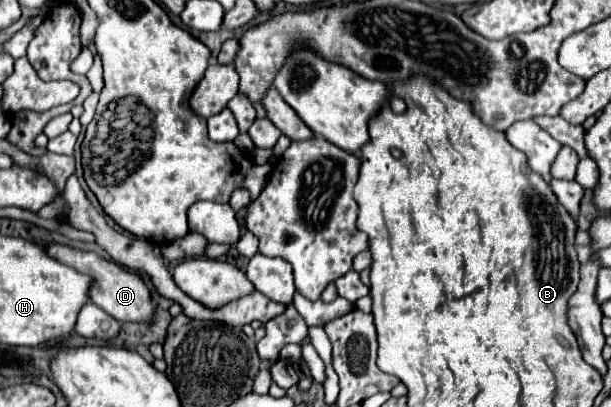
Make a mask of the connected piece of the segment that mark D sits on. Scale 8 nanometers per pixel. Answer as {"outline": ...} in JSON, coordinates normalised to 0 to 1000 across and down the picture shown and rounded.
{"outline":[[[85,597],[79,602],[79,627],[105,651],[115,651],[121,656],[124,666],[131,671],[141,671],[151,681],[151,700],[147,700],[147,740],[160,754],[167,754],[177,774],[183,774],[190,789],[249,789],[252,779],[252,759],[255,749],[249,744],[249,730],[245,730],[245,715],[242,705],[236,700],[232,681],[223,676],[219,666],[209,666],[203,661],[200,651],[187,646],[187,641],[173,641],[167,636],[164,627],[157,622],[141,622],[141,617],[131,617],[131,612],[121,612],[121,607],[111,607],[111,602],[95,602],[95,597]]]}

